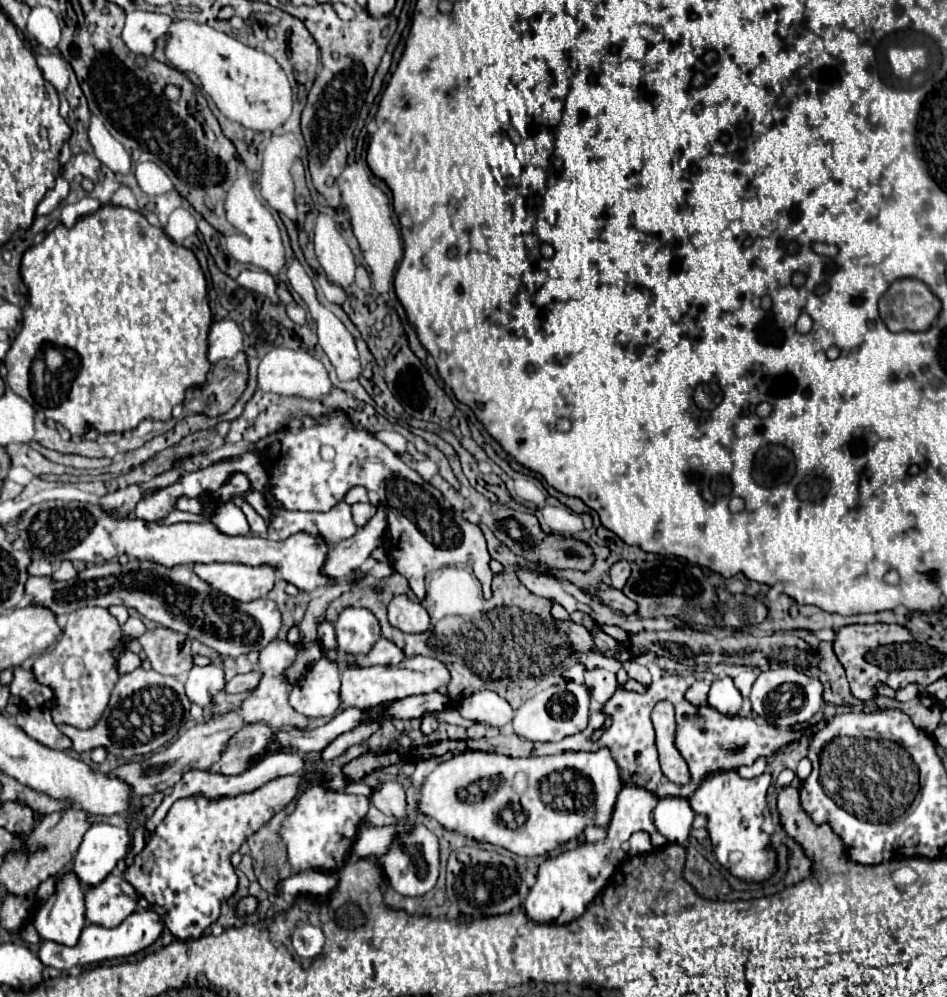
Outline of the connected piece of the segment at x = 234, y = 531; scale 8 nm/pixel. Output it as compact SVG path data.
M231 501L217 507L211 521L225 535L249 535L249 523L247 523L245 513Z

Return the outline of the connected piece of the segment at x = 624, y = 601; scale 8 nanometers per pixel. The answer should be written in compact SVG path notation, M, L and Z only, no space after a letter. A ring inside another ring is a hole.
M619 589L597 591L597 597L599 597L601 603L609 605L609 607L615 609L615 611L621 611L621 613L625 613L625 615L633 615L633 613L637 613L637 603L631 601L629 597L625 597L625 593L619 591Z

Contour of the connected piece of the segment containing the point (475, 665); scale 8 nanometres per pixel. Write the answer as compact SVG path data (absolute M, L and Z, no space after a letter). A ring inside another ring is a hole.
M393 573L387 579L369 579L369 583L355 585L351 591L339 595L335 601L329 603L325 621L335 623L339 613L345 607L365 607L373 611L373 615L381 623L381 631L387 639L399 645L407 657L425 655L443 661L451 669L451 683L445 689L445 695L459 701L469 697L475 691L489 689L509 701L513 709L523 703L525 691L525 677L527 677L527 691L537 685L539 677L553 673L559 665L563 665L565 657L573 651L595 651L595 643L591 633L573 621L557 621L551 617L551 601L533 595L515 573L501 573L493 577L493 597L485 601L483 613L485 619L479 625L473 621L471 627L459 627L457 637L435 635L435 627L429 627L427 633L403 633L389 625L387 621L387 605L397 595L415 597L409 589L409 583L399 573Z

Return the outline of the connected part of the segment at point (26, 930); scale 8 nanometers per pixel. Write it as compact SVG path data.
M28 923L22 927L18 934L28 944L39 944L41 941L41 938L32 923Z

